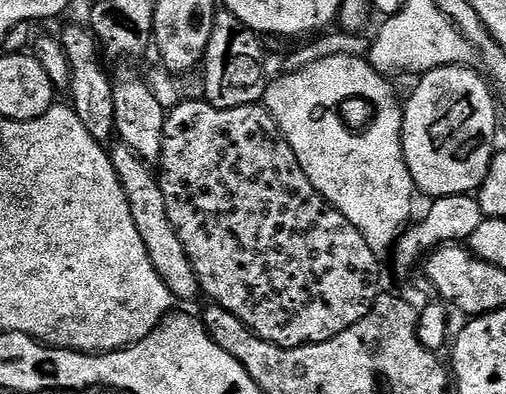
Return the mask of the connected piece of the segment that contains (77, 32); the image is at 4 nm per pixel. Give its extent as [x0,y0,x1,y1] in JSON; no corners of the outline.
[58,26,116,144]

